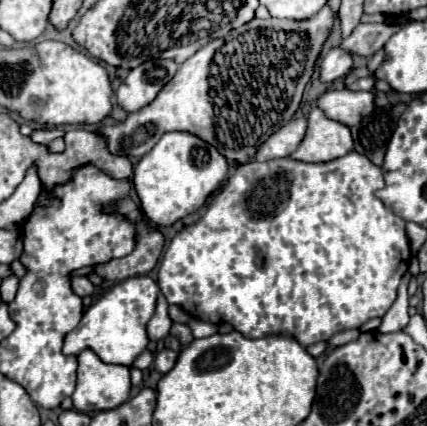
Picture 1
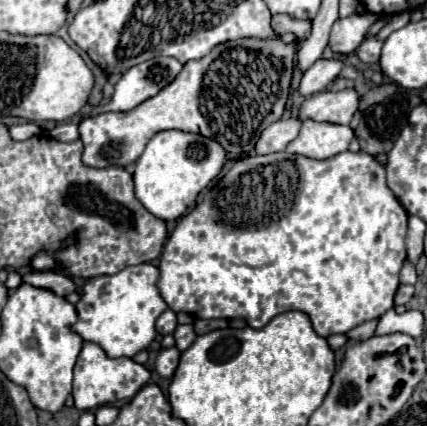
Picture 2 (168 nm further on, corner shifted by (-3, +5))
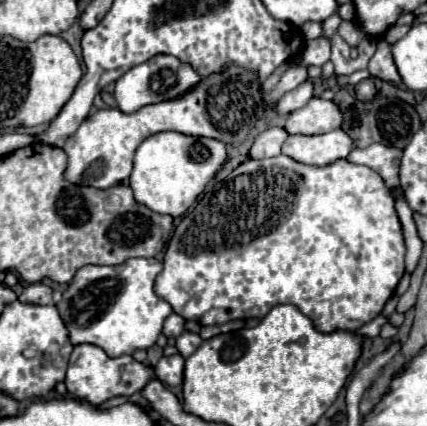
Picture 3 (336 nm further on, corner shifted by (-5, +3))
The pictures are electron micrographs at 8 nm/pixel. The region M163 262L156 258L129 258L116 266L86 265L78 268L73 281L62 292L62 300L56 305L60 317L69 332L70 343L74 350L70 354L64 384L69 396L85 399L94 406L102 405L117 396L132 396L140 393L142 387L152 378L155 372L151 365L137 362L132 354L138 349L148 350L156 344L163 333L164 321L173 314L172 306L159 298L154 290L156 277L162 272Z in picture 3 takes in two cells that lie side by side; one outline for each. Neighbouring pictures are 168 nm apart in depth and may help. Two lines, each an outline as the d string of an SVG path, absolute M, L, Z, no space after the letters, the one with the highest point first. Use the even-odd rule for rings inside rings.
M141 257L129 258L116 266L86 265L78 268L73 281L68 283L68 287L62 292L62 300L55 304L69 332L70 343L94 344L111 358L124 354L132 355L138 349L147 351L154 346L160 333L163 333L164 321L173 314L172 306L159 298L154 290L156 277L162 269L163 262L156 258Z
M77 344L70 354L64 384L69 396L85 399L94 406L102 405L117 396L132 396L140 393L142 387L152 378L155 372L151 365L137 362L132 355L124 354L116 358L107 356L106 352L94 344Z

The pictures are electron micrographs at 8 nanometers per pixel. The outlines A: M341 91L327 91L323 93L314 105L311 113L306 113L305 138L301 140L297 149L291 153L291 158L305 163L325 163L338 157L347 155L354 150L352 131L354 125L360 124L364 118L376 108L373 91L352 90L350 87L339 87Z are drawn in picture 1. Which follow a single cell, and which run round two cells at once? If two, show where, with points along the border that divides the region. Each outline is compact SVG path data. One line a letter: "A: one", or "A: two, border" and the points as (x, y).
A: two, border (314, 105), (329, 118), (341, 122), (349, 128)

